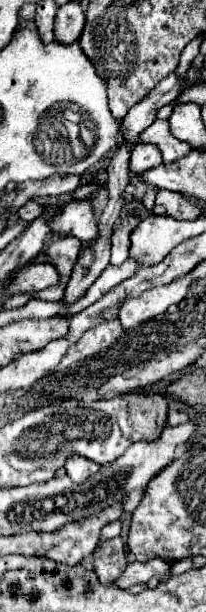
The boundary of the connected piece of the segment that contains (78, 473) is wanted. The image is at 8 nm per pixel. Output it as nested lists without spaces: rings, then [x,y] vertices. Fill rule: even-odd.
[[[72,456],[70,460],[66,460],[66,472],[68,472],[68,476],[72,478],[72,482],[76,482],[76,484],[86,482],[86,480],[88,480],[90,476],[94,476],[98,470],[100,470],[98,464],[90,462],[88,458],[82,458],[82,456]]]

